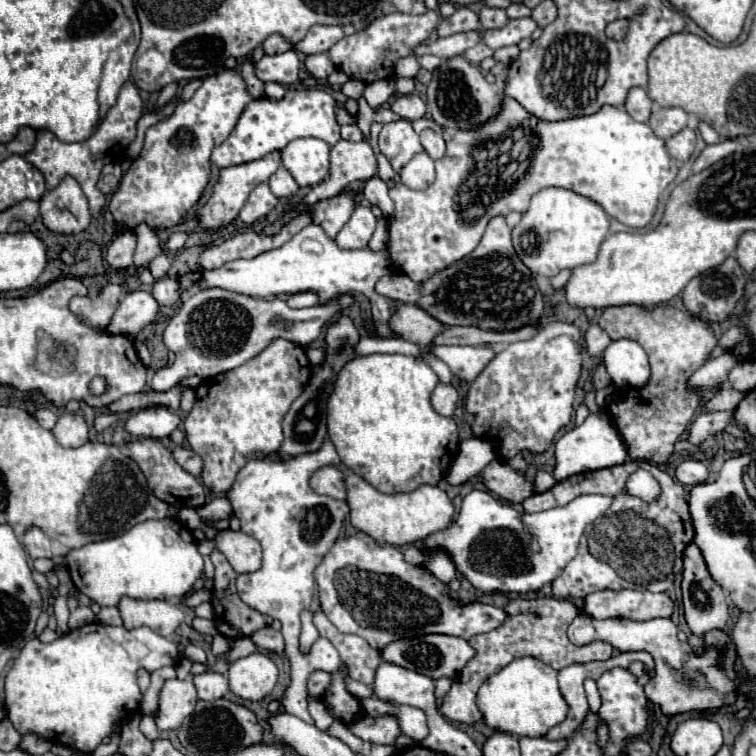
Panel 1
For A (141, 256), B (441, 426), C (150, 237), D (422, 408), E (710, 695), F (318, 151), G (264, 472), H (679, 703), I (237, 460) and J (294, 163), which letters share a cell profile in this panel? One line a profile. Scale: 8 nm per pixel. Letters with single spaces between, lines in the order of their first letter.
A C
B D
E H
F J
G
I

